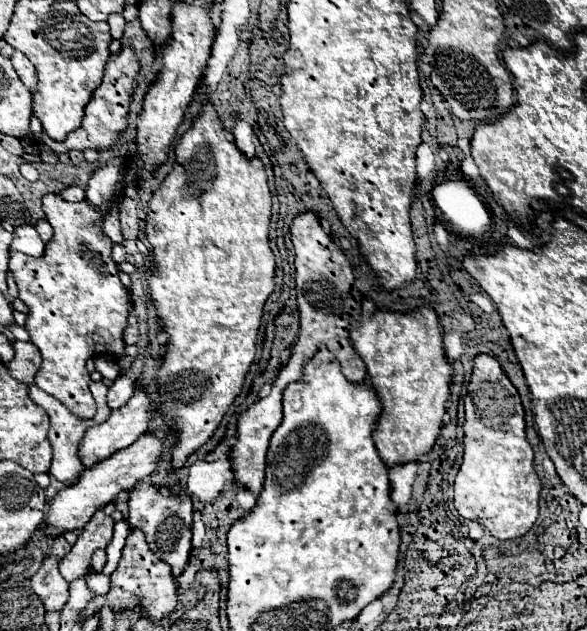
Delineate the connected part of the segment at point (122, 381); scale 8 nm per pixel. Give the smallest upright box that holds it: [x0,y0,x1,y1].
[108,373,134,409]

